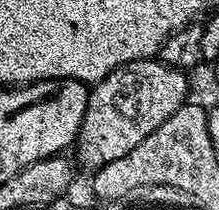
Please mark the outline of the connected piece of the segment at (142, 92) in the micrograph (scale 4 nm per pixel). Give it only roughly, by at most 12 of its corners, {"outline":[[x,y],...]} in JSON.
{"outline":[[157,58],[92,85],[75,143],[96,172],[186,103],[188,75]]}

